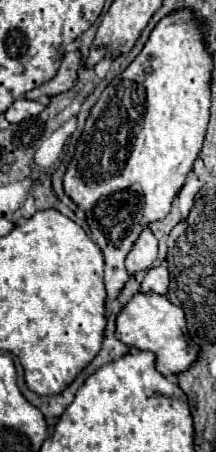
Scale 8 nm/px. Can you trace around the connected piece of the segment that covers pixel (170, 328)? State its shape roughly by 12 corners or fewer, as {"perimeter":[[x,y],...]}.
{"perimeter":[[135,294],[115,336],[151,350],[163,376],[187,370],[185,312],[161,294]]}

